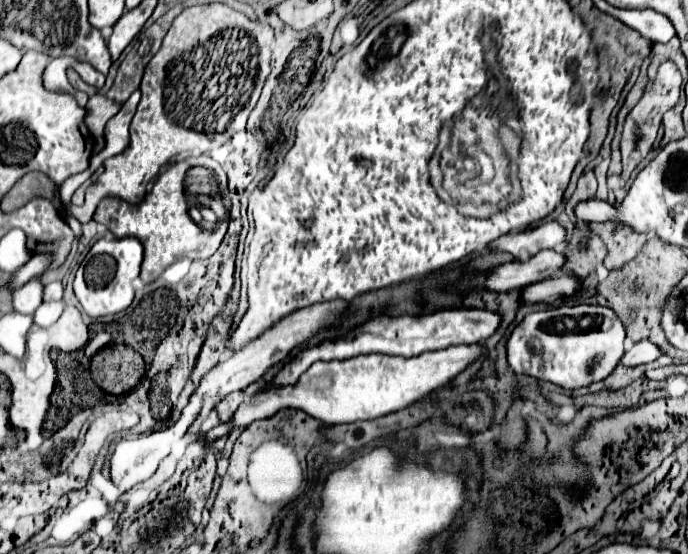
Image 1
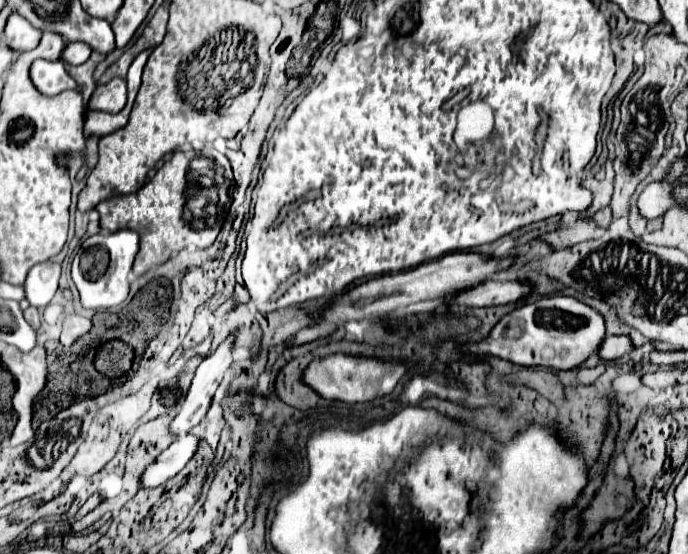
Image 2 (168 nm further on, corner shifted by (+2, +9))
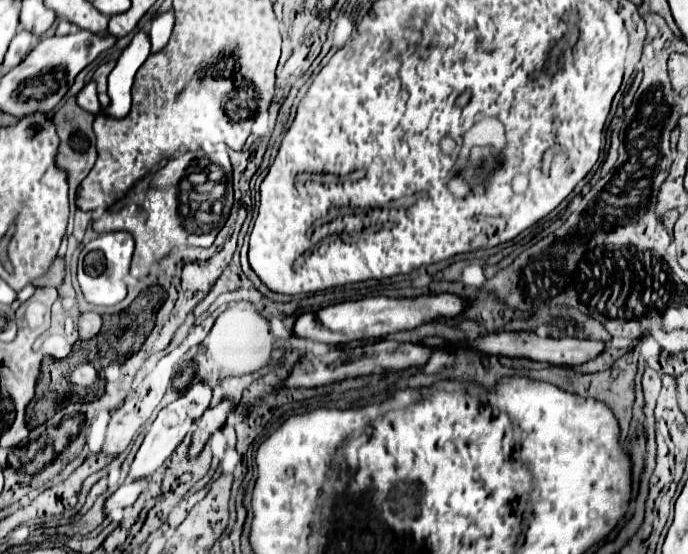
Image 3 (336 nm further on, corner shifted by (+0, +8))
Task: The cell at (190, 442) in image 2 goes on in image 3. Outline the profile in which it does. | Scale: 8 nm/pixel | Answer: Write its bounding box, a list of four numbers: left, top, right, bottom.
[106,479,148,511]

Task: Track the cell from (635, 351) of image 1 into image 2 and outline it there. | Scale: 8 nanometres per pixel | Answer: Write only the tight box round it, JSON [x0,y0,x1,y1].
[598,336,630,360]

